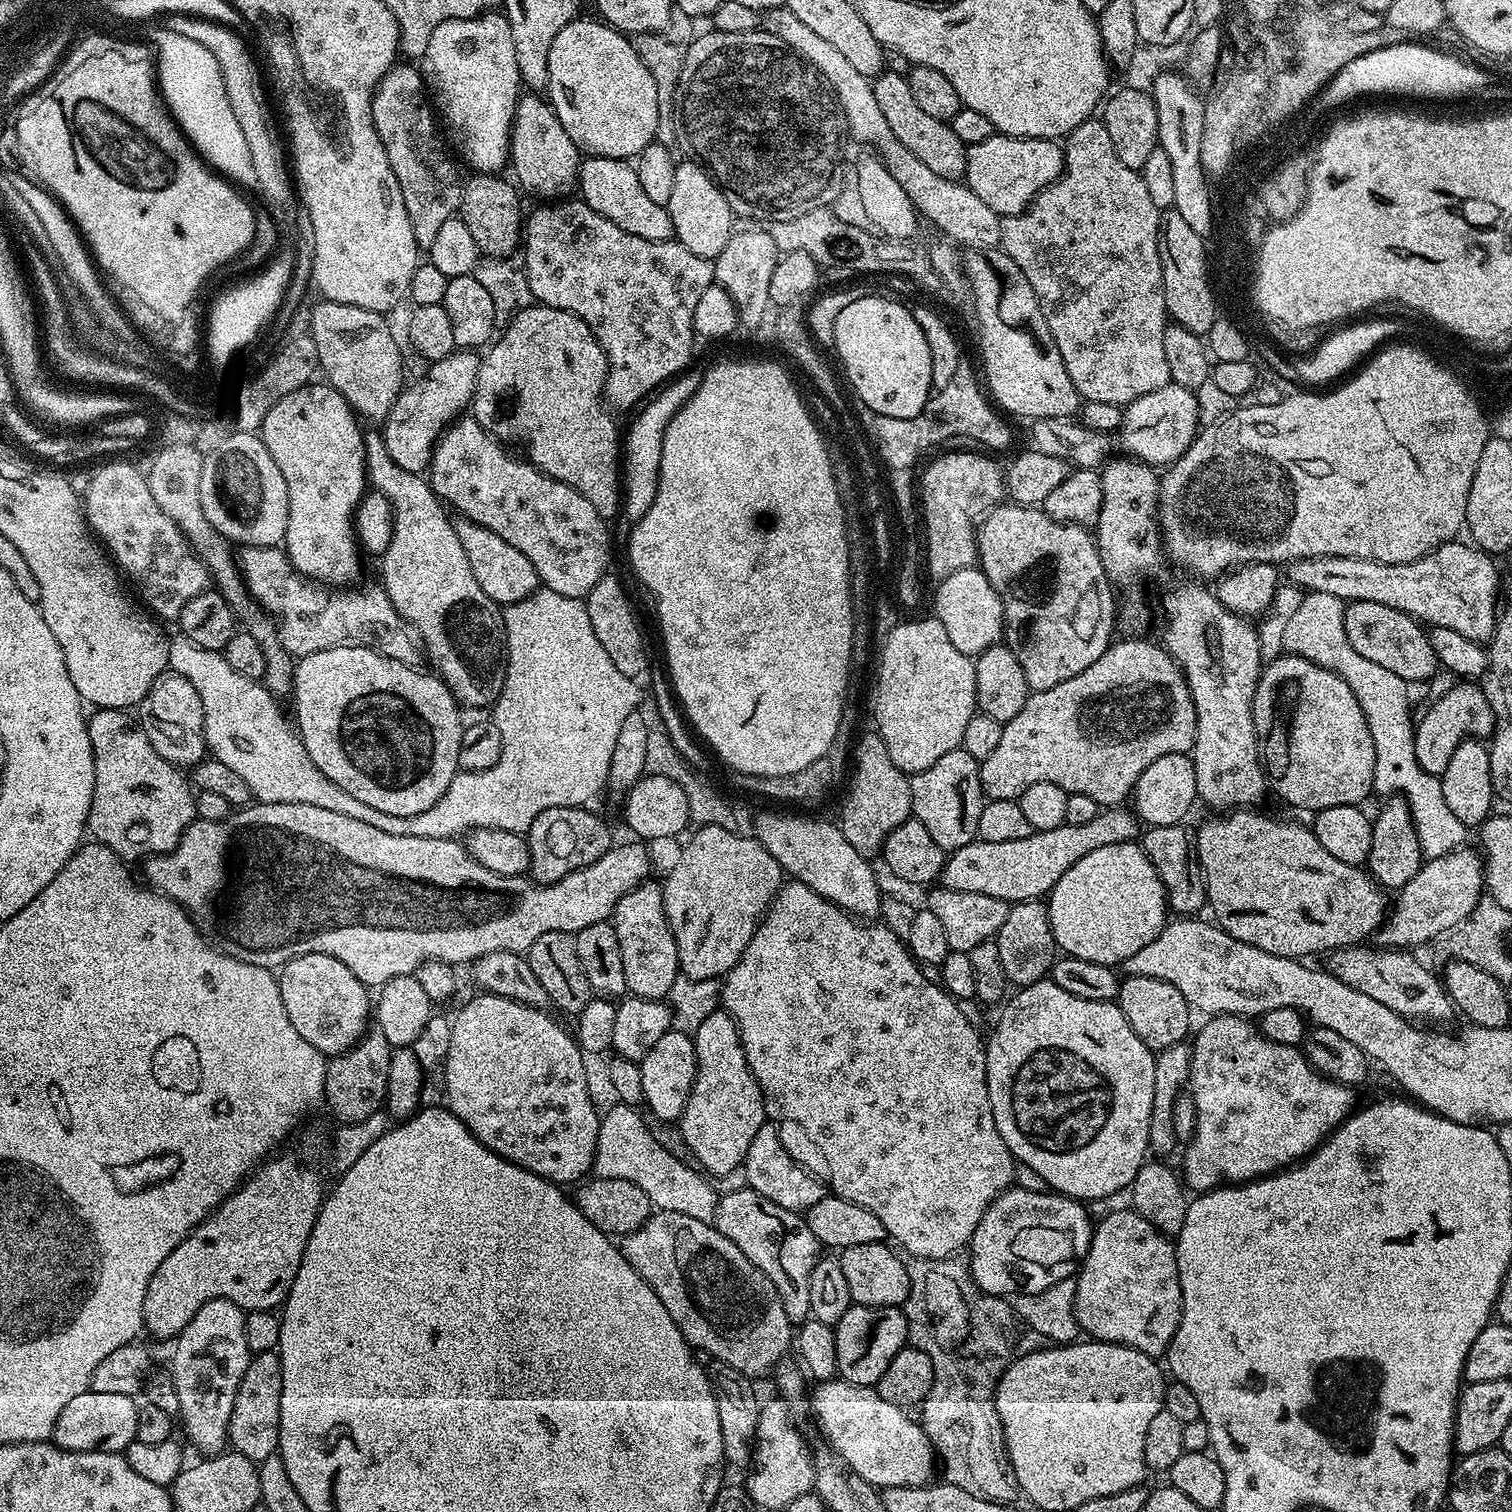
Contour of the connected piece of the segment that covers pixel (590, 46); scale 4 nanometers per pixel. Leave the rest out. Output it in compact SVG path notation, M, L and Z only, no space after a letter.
M577 18L571 20L562 30L558 30L550 46L550 78L546 96L566 133L580 150L594 156L628 160L639 156L643 148L657 139L656 127L660 117L658 86L650 70L634 50L631 39L625 33L616 31L599 19L596 20Z

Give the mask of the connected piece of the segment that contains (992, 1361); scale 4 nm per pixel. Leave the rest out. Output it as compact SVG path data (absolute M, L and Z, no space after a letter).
M899 1253L906 1274L910 1274L910 1294L902 1305L908 1320L908 1338L911 1347L930 1354L934 1366L934 1386L919 1405L918 1420L935 1449L935 1455L944 1459L947 1483L956 1484L974 1498L989 1500L995 1504L1019 1505L1022 1493L1012 1464L1008 1461L1008 1448L1004 1444L1004 1427L996 1409L996 1384L1000 1375L1012 1365L1013 1360L1045 1347L1046 1339L1032 1328L1023 1328L1013 1311L1013 1305L1005 1297L989 1296L980 1291L967 1263L960 1258L924 1260L921 1256Z

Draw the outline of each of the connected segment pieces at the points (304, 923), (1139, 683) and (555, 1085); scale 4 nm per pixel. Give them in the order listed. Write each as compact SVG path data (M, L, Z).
M252 802L241 807L237 812L240 812L237 816L228 814L220 821L206 821L199 818L193 820L192 825L180 836L178 846L173 852L150 856L143 861L145 876L143 879L155 891L163 892L165 896L175 900L192 917L192 921L197 926L203 925L205 929L216 927L228 939L227 947L231 955L240 960L256 964L259 968L276 970L287 964L289 960L293 960L295 956L321 952L338 958L338 962L342 962L342 966L346 966L346 970L350 970L354 978L358 978L365 986L379 986L395 976L413 975L425 960L441 960L453 966L461 966L460 964L468 966L482 959L483 956L489 956L491 952L527 953L528 948L534 946L538 938L542 938L542 934L547 932L575 934L581 932L586 926L594 926L594 922L608 920L616 911L620 899L649 879L648 852L644 849L647 847L640 842L617 843L609 848L606 854L602 854L598 862L574 870L553 884L538 884L524 876L494 874L494 870L478 863L472 857L472 853L466 850L465 845L456 838L447 840L446 838L414 838L386 834L386 830L378 830L378 826L370 826L370 822L358 822L358 818L350 818L347 814L337 814L335 810L322 810L322 806L306 806L302 802L285 804Z
M1119 640L1109 644L1102 658L1098 658L1098 662L1093 662L1091 666L1086 666L1082 674L1074 674L1074 678L1066 678L1066 682L1058 682L1058 686L1050 686L1050 690L1045 692L1032 692L1022 710L1004 724L1002 739L999 740L997 748L990 753L990 758L980 761L980 781L988 800L1016 800L1022 790L1026 790L1026 786L1034 786L1034 782L1054 782L1054 786L1062 786L1062 790L1069 794L1086 794L1086 798L1094 798L1094 802L1102 806L1120 806L1127 801L1124 800L1127 796L1129 799L1133 795L1138 778L1142 778L1142 770L1146 770L1150 762L1163 758L1166 754L1191 753L1196 737L1196 711L1184 671L1159 643L1151 644L1148 640Z
M476 994L469 1004L464 1004L460 1008L457 1016L451 1017L452 1029L450 1030L450 1046L445 1054L442 1063L444 1070L444 1086L442 1085L442 1096L446 1101L446 1107L449 1112L453 1112L456 1117L465 1124L478 1138L480 1144L486 1145L494 1154L538 1174L542 1178L552 1181L561 1186L575 1185L579 1176L587 1177L593 1171L593 1160L595 1158L596 1143L598 1142L599 1126L601 1122L601 1113L591 1100L587 1092L586 1073L583 1069L583 1054L580 1045L576 1043L575 1035L568 1032L551 1016L551 1011L542 1008L532 1008L529 1004L523 1004L517 1000L511 1000L505 996L493 996L491 994Z

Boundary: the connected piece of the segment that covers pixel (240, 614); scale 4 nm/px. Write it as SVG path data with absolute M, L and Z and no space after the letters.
M199 447L195 449L171 448L171 451L164 452L160 460L147 469L148 489L150 494L154 494L154 502L158 502L158 506L164 513L183 530L188 544L204 561L215 591L220 592L224 601L232 607L233 617L239 623L240 620L244 623L241 624L243 631L254 634L254 642L258 642L260 652L264 656L262 683L273 696L280 698L283 697L283 692L293 691L294 658L280 644L280 635L276 632L276 621L252 599L248 585L244 583L237 557L234 555L233 545L225 540L214 526L210 526L206 514L202 514L200 475L203 461L204 457Z

